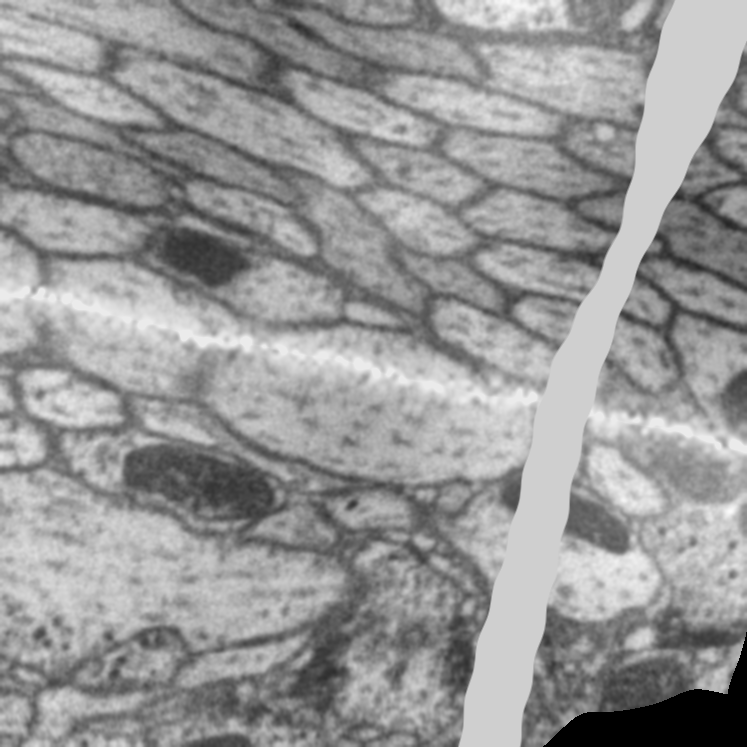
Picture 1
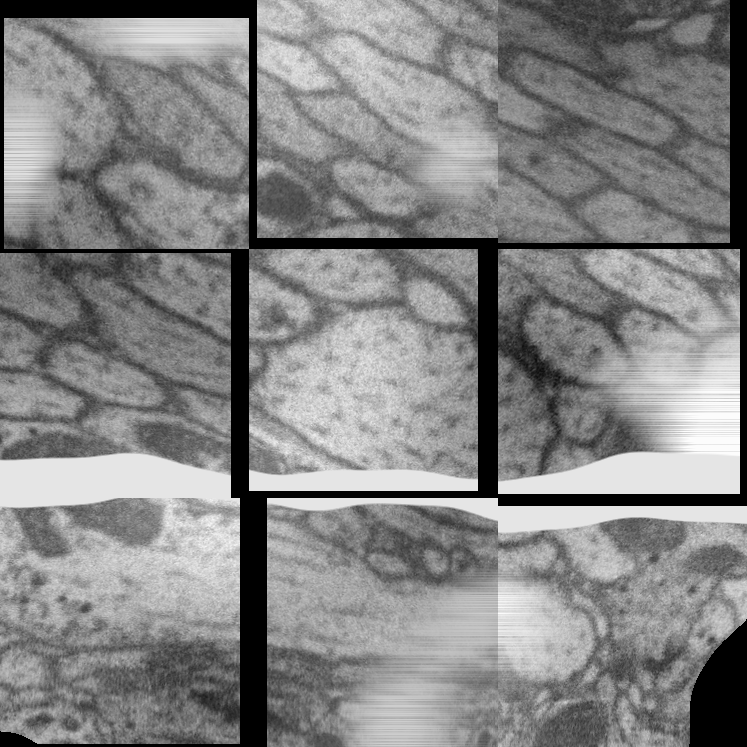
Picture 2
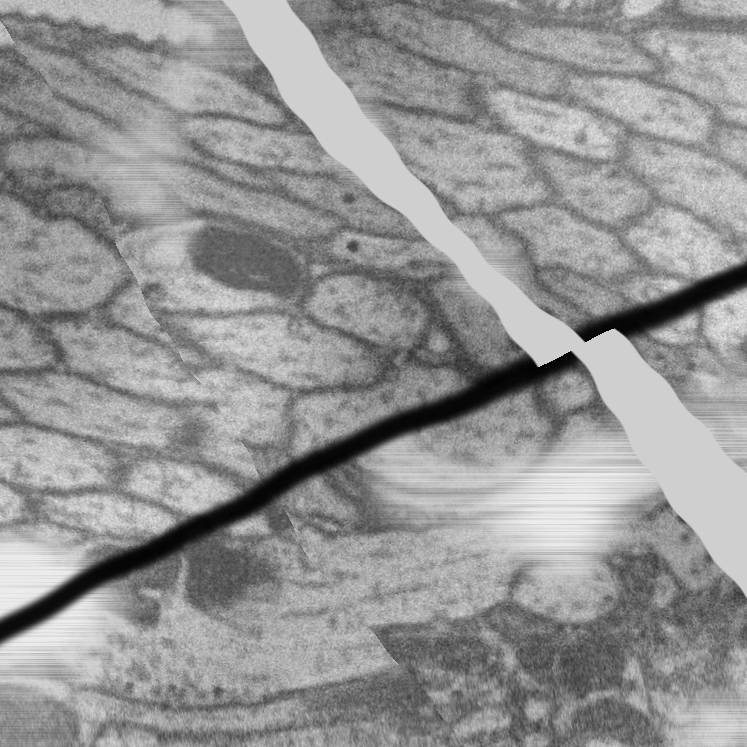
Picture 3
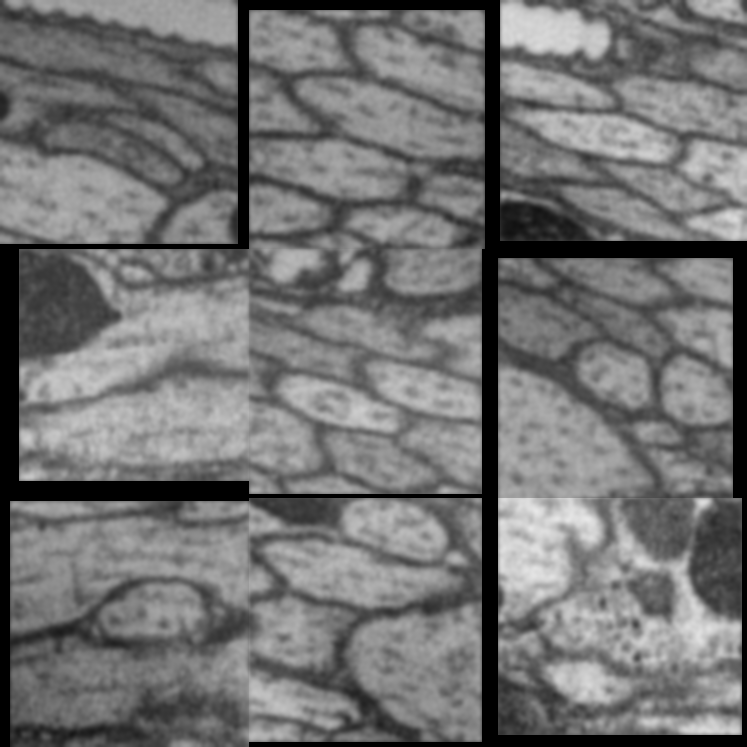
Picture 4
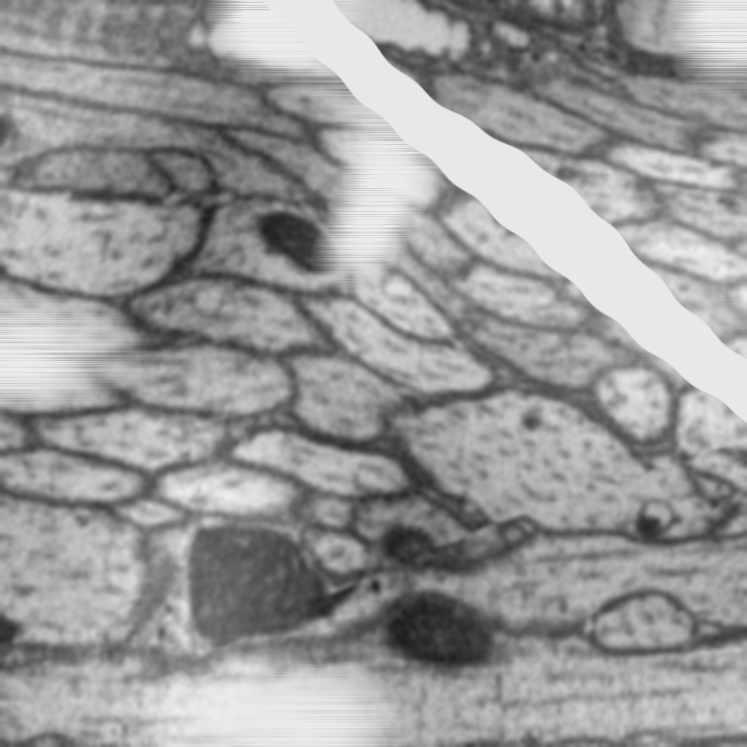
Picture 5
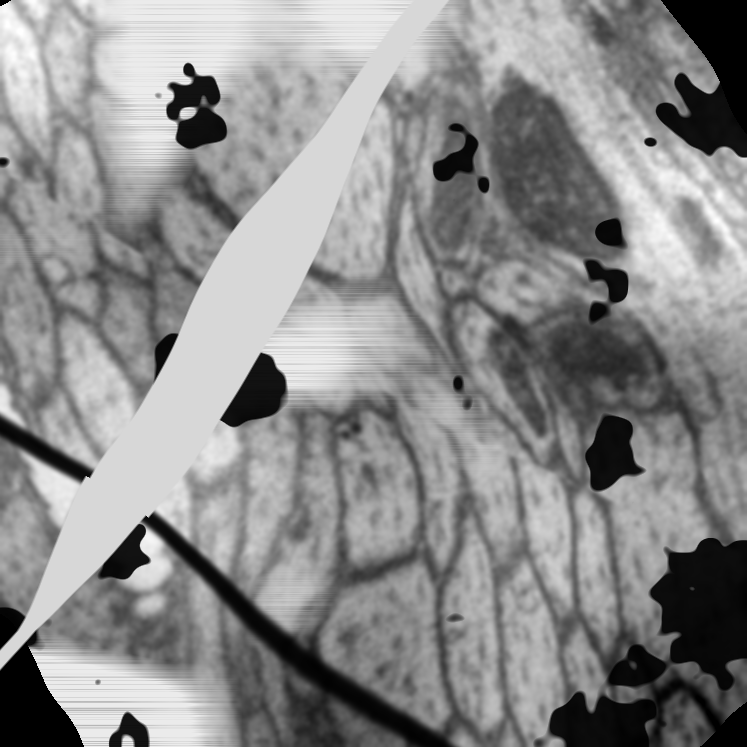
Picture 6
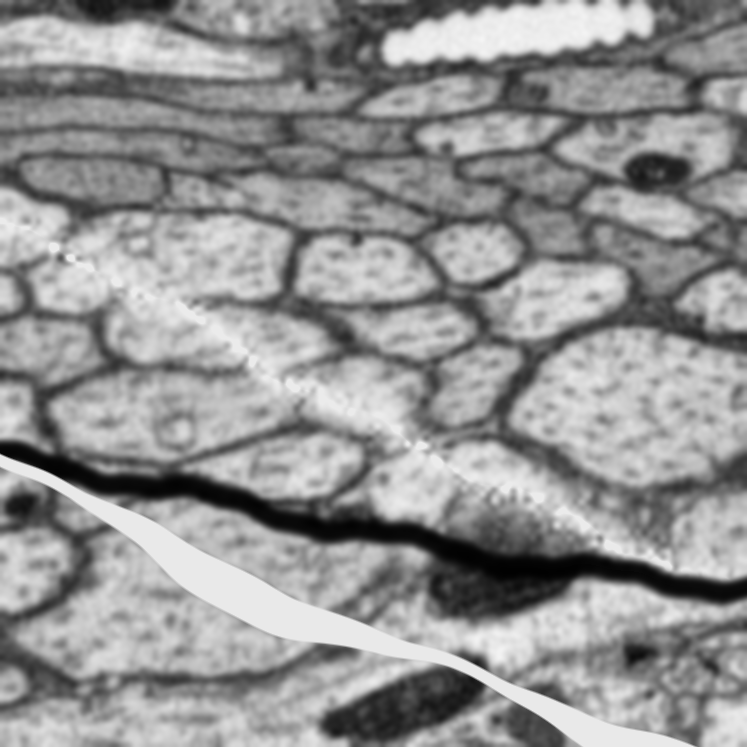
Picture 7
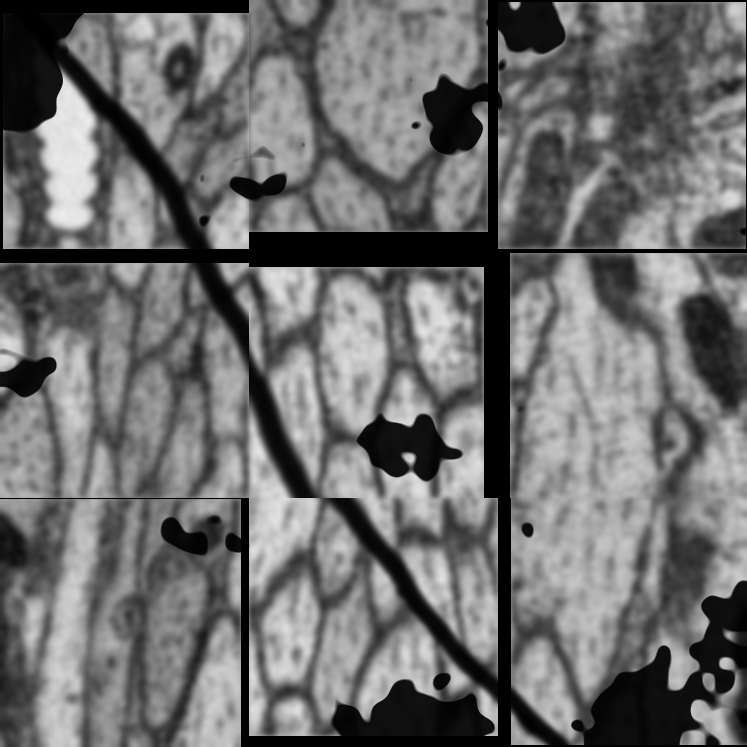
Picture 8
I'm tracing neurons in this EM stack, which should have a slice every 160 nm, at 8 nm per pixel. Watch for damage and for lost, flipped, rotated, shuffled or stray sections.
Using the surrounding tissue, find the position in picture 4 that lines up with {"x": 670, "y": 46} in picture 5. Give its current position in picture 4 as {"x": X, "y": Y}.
{"x": 413, "y": 282}

